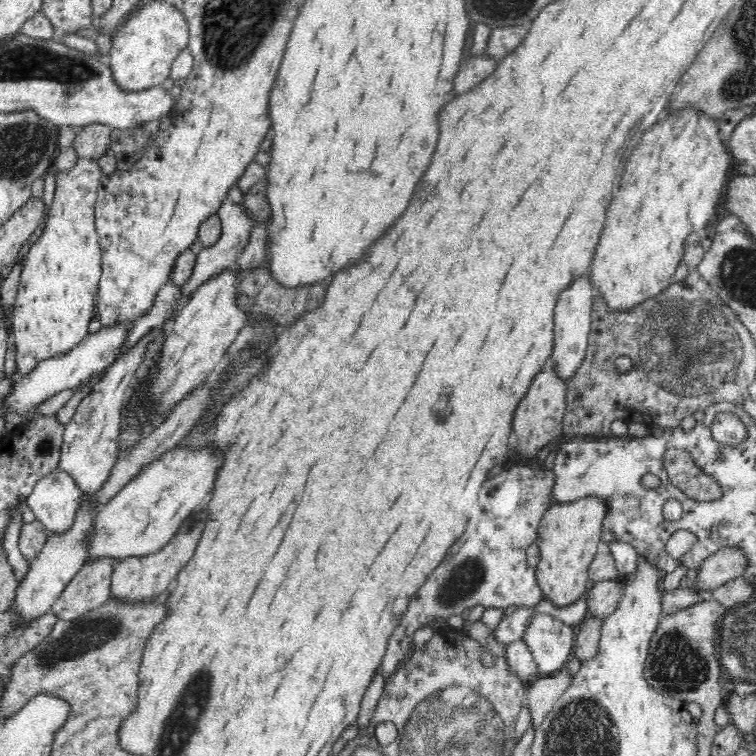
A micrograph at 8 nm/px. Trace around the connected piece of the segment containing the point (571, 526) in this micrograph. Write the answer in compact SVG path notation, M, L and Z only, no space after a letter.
M594 497L582 498L576 503L552 505L538 526L536 544L541 558L535 569L536 579L542 594L559 608L576 602L586 592L588 568L602 549L600 534L606 510L606 505Z

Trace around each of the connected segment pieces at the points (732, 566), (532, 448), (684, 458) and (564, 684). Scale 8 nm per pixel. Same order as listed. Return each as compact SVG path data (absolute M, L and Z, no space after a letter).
M724 548L702 560L697 572L697 583L692 588L697 594L704 592L708 596L712 590L728 581L742 577L747 564L742 552L735 548Z
M548 362L542 367L542 370L533 378L533 382L530 383L528 390L526 391L526 396L522 398L520 404L518 405L518 410L516 410L516 416L514 416L514 434L516 434L516 444L515 451L522 456L522 458L534 458L542 448L546 446L544 442L552 442L556 436L561 436L563 434L562 420L564 420L564 414L566 412L566 392L568 383L563 382L562 379L558 378L554 370L551 370L551 364Z
M672 448L666 451L665 469L672 485L692 500L712 503L724 496L716 478L695 465L693 456L685 450Z
M561 669L549 676L539 676L534 679L533 683L528 687L528 695L523 699L523 704L527 705L531 714L530 724L533 724L534 732L540 723L553 711L554 703L563 695L563 692L570 686L573 676L567 670Z

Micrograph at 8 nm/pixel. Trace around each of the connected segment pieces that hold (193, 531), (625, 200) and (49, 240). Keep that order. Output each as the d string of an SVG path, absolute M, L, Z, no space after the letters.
M201 508L190 514L186 523L179 528L170 543L164 545L164 548L159 552L145 557L122 559L121 562L116 562L110 580L111 598L121 600L121 602L149 603L155 596L162 594L164 590L169 588L170 580L174 580L178 570L194 554L194 548L198 544L198 536L202 534L202 526L198 526L196 522L202 522L202 514L204 513Z
M686 112L686 116L678 116L678 120L666 120L666 124L650 128L630 154L620 190L610 202L600 244L589 266L592 282L602 292L601 298L610 312L626 311L673 283L678 263L683 259L686 236L710 226L717 218L718 198L722 184L726 184L724 172L730 168L730 154L720 140L718 124L719 119L705 118L697 112L690 116L690 112Z
M78 157L76 164L67 171L55 171L55 195L52 204L46 209L47 223L25 256L13 305L12 332L16 344L16 362L24 378L46 359L68 354L71 348L89 334L88 324L95 316L102 274L101 246L94 212L102 175L98 160L86 157Z

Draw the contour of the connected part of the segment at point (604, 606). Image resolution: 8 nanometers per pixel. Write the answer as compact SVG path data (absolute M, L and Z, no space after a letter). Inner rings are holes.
M604 580L594 583L594 586L586 592L587 610L589 616L605 620L616 611L622 598L623 590L617 581Z

